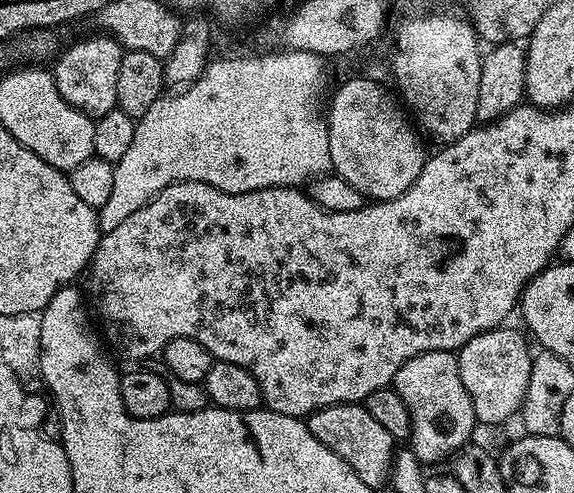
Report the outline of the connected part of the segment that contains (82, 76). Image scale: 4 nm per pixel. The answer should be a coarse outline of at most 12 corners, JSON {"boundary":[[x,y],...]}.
{"boundary":[[85,37],[56,58],[55,87],[94,119],[117,108],[121,44]]}

